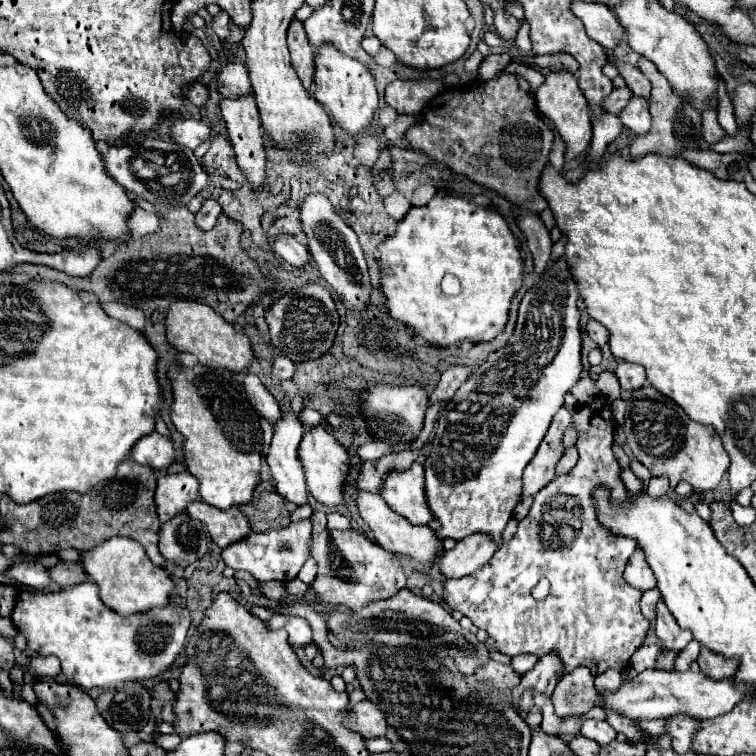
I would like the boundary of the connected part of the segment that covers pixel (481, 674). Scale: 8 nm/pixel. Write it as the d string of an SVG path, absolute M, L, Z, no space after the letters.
M490 660L484 668L478 668L472 676L476 680L492 680L492 684L496 684L500 690L510 690L520 682L520 676L510 666L498 664L494 660Z

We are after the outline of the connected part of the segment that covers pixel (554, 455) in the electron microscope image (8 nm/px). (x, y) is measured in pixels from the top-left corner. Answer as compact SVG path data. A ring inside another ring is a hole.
M566 406L560 408L560 412L556 412L544 440L540 442L540 448L538 448L536 456L530 460L530 464L524 470L522 496L534 496L546 484L550 484L554 480L554 476L556 476L554 468L556 468L560 456L564 454L562 434L564 434L566 426L570 424L570 420L572 420L572 414Z

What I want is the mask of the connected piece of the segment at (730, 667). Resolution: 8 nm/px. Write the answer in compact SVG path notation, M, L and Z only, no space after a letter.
M708 648L700 650L700 656L696 662L700 664L700 670L714 680L722 680L726 676L736 674L736 660L724 660L724 656L720 656Z

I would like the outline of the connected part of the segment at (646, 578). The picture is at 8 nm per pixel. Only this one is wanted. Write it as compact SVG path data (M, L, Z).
M636 550L630 556L630 560L626 564L626 570L624 570L624 580L630 586L634 586L634 588L638 588L642 592L650 590L650 588L656 588L656 578L654 578L650 566L646 564L642 550Z

